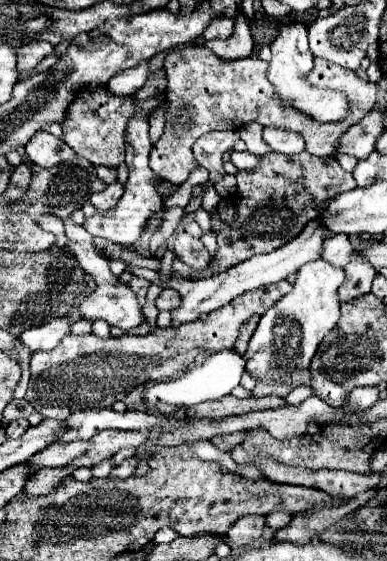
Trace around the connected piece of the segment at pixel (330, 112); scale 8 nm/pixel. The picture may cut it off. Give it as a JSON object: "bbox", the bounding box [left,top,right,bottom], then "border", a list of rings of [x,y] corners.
{"bbox":[267,23,349,123],"border":[[[293,23],[289,27],[283,27],[277,39],[271,43],[271,61],[269,61],[269,71],[267,77],[271,85],[275,87],[279,99],[287,105],[297,109],[299,113],[305,113],[307,117],[315,119],[317,123],[337,123],[343,121],[349,111],[349,99],[341,91],[331,91],[331,89],[319,89],[307,81],[309,71],[313,69],[313,53],[309,51],[307,43],[307,29],[301,23]]]}

